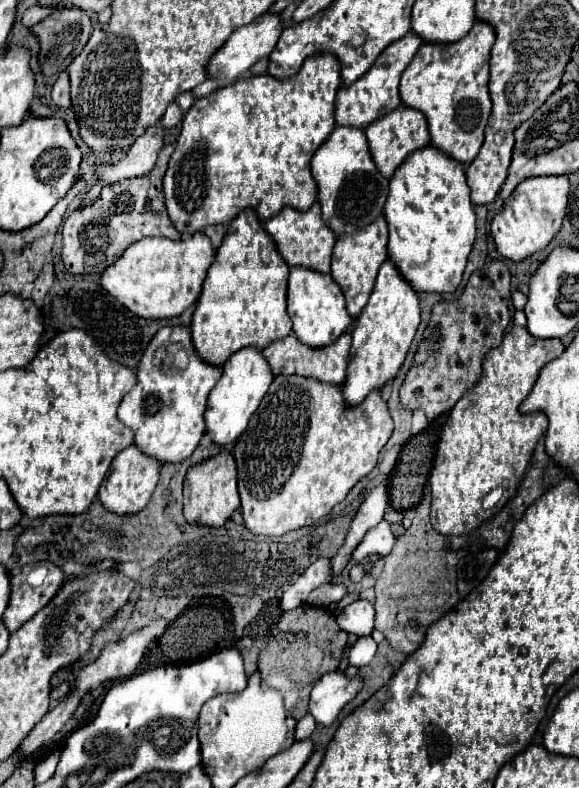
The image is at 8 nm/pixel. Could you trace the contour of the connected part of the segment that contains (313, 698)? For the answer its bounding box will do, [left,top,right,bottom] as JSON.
[310,672,362,726]

